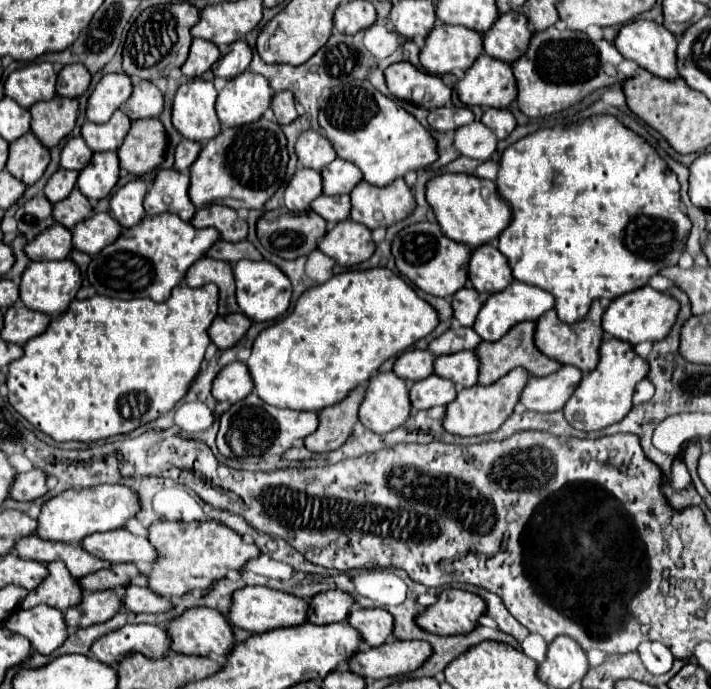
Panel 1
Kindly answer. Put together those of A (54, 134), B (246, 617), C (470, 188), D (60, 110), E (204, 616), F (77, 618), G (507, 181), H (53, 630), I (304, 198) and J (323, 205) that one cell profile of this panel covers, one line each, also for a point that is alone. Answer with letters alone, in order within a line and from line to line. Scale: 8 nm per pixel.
A D
B
C
E
F
G
H
I
J

